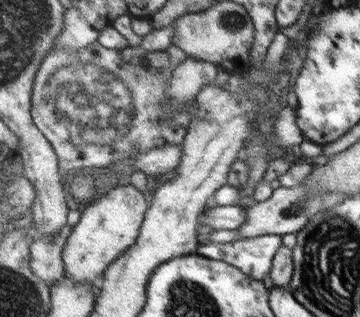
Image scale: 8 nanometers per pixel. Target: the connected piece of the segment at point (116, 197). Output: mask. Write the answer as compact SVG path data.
M129 184L109 190L87 206L79 222L73 227L63 250L65 277L77 283L99 286L110 265L136 243L150 208L149 203L151 200L143 192Z

